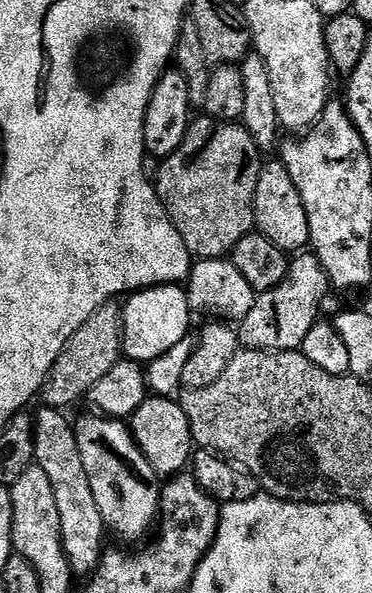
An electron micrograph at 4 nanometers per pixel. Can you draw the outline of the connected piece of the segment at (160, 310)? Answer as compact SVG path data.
M161 284L158 288L143 288L132 293L125 302L125 312L123 308L119 316L119 327L123 352L128 359L150 362L167 354L176 343L190 335L191 311L184 287Z

